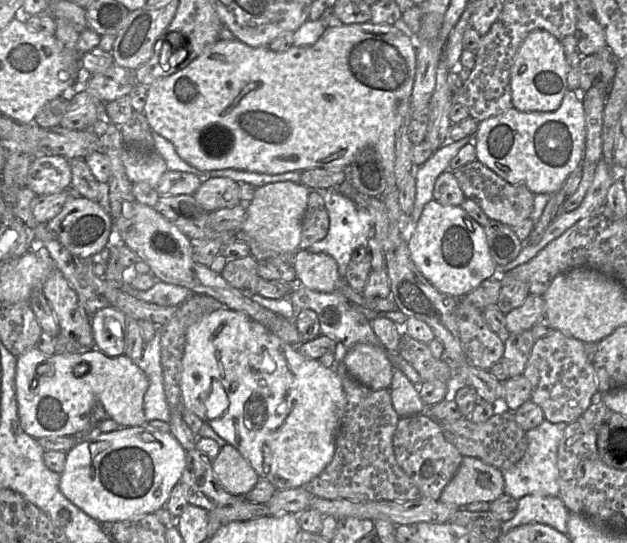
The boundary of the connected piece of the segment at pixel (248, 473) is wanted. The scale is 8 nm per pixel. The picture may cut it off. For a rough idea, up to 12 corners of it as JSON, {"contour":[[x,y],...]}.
{"contour":[[228,443],[212,460],[222,487],[245,496],[260,478]]}

